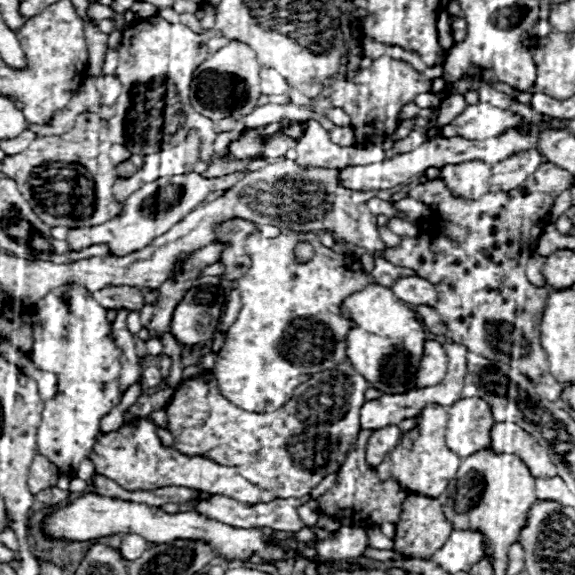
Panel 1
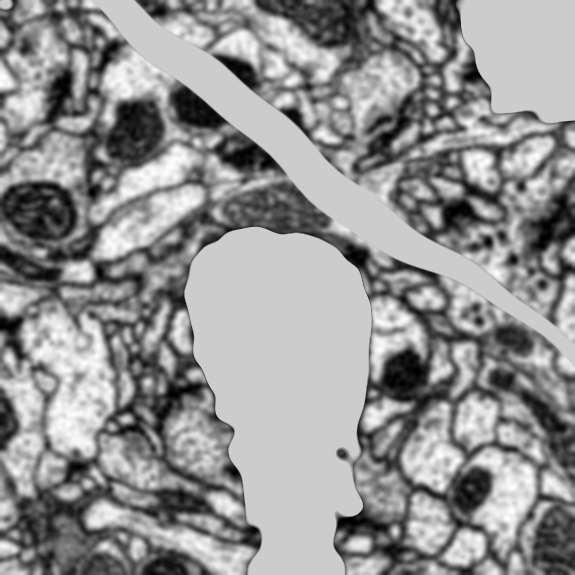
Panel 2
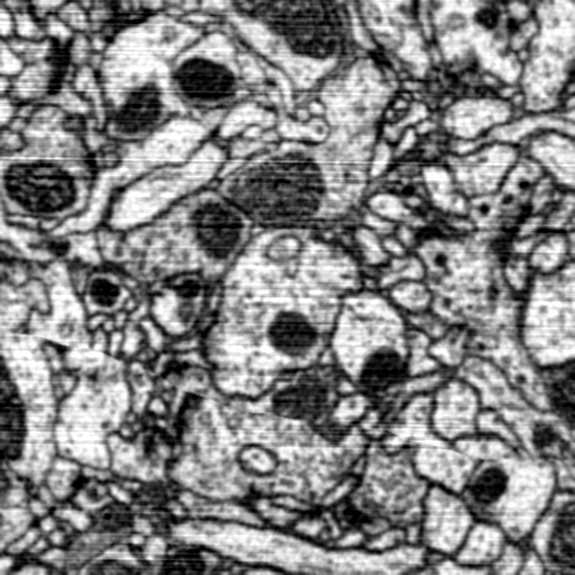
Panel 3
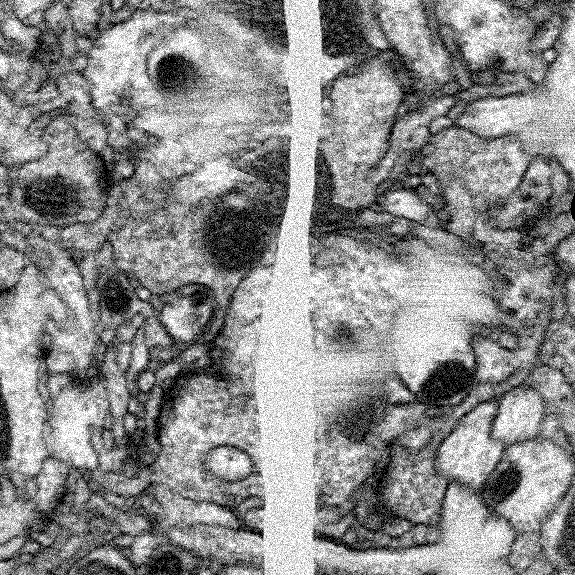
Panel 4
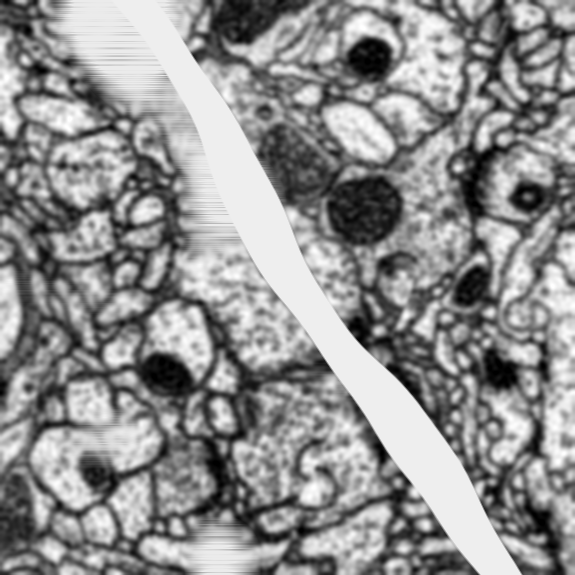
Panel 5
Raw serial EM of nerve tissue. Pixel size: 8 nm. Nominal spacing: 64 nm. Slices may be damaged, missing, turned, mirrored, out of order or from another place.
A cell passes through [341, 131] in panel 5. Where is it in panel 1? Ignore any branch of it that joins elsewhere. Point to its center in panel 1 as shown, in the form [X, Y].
[150, 213]

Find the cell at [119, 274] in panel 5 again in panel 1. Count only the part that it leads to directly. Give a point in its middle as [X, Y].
[387, 274]

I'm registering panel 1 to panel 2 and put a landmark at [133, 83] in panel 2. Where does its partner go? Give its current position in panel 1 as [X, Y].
[153, 65]

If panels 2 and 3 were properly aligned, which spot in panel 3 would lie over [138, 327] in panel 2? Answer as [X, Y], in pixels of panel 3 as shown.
[124, 313]

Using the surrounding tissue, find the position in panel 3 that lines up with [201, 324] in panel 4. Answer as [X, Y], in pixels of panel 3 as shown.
[194, 314]

